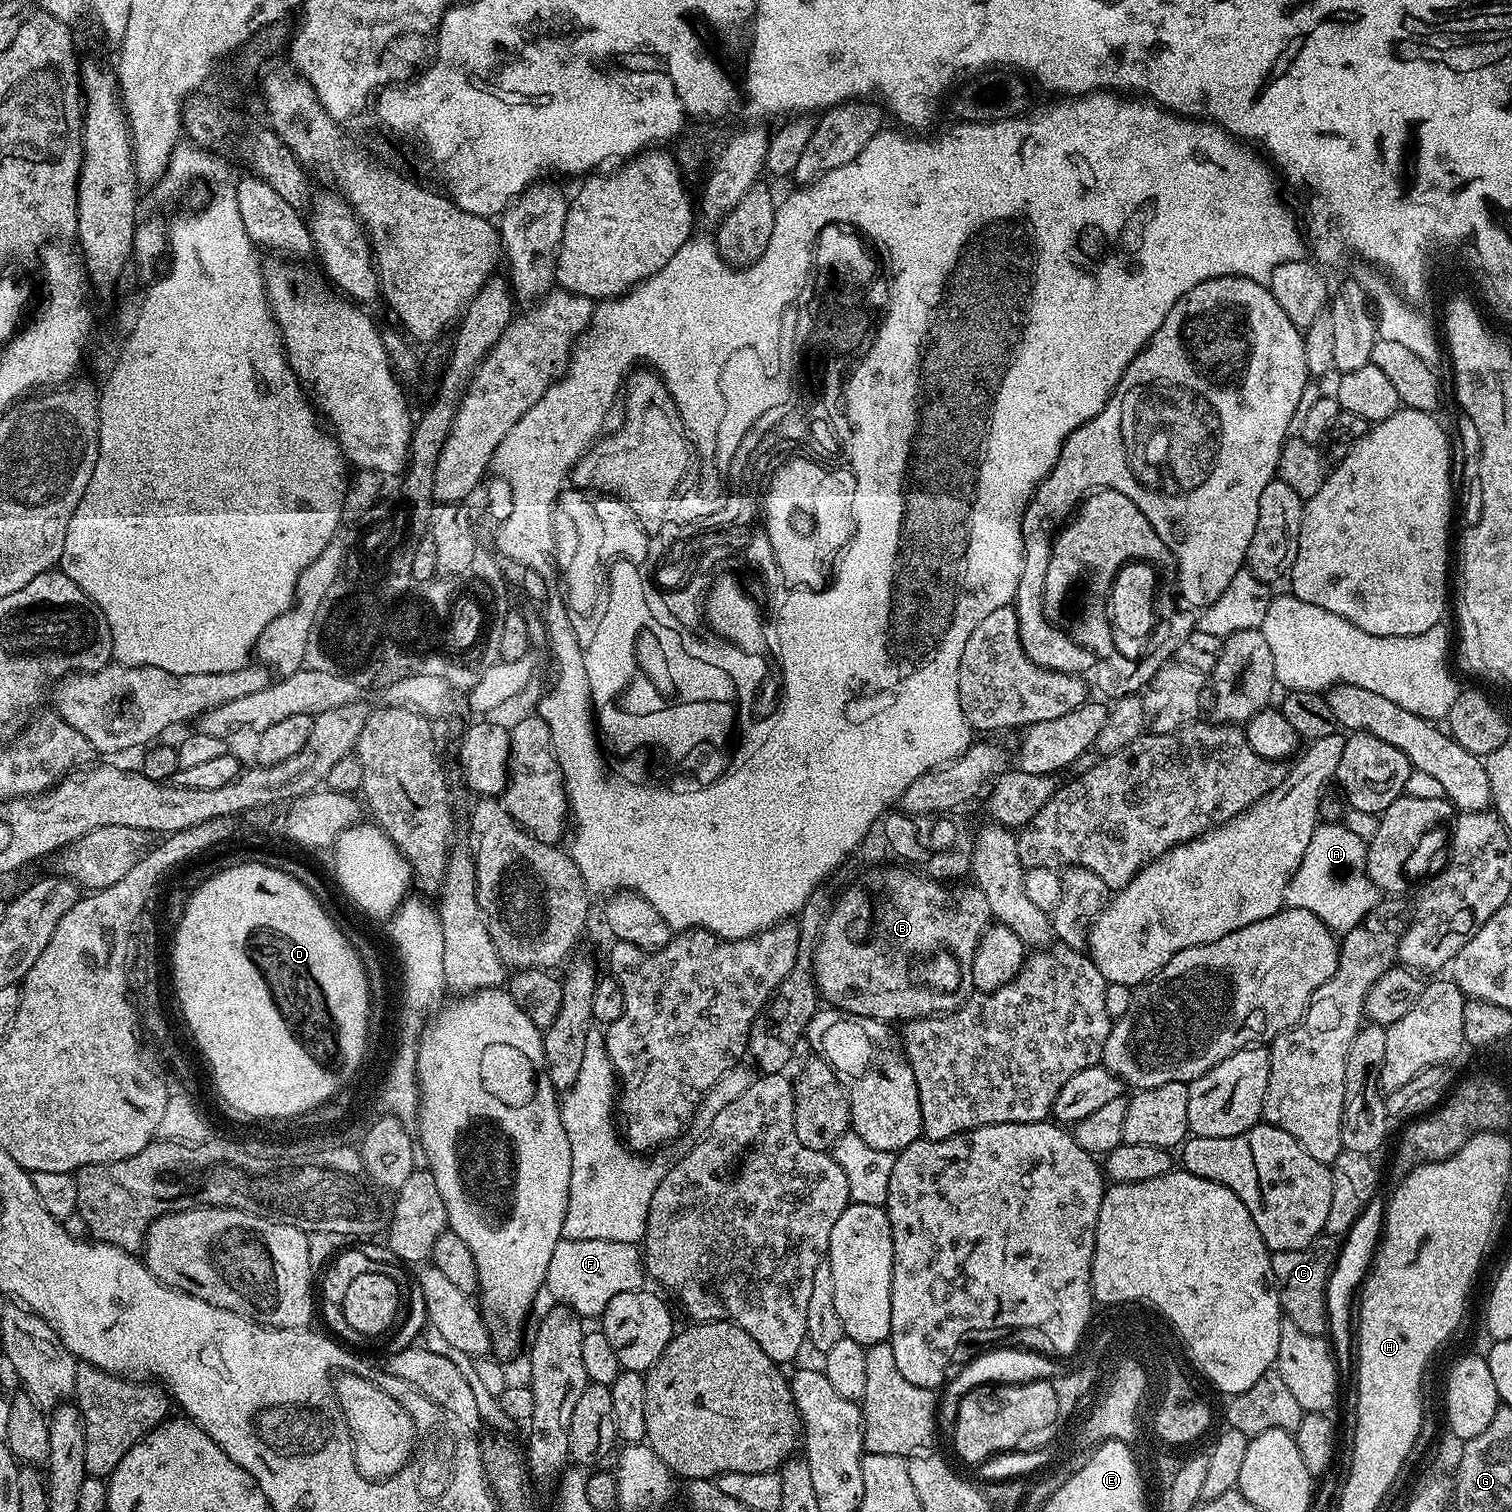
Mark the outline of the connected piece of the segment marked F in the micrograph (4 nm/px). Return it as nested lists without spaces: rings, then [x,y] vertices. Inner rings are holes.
[[[561,1238],[550,1258],[550,1266],[547,1267],[545,1285],[547,1291],[558,1300],[559,1303],[571,1308],[582,1318],[588,1316],[599,1317],[603,1315],[609,1300],[617,1294],[639,1291],[646,1281],[646,1269],[643,1264],[641,1249],[632,1243],[606,1242],[605,1239],[576,1239]]]

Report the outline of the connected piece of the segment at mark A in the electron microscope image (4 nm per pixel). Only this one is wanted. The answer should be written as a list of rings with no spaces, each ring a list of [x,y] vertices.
[[[1320,822],[1317,823],[1314,830],[1314,838],[1310,838],[1310,846],[1306,846],[1306,854],[1302,854],[1302,862],[1298,866],[1298,870],[1290,878],[1290,882],[1286,886],[1286,894],[1284,895],[1285,905],[1289,908],[1301,908],[1302,910],[1310,910],[1310,914],[1318,914],[1318,918],[1322,918],[1322,922],[1327,928],[1332,929],[1337,934],[1343,934],[1351,930],[1354,926],[1358,926],[1358,922],[1364,920],[1364,915],[1368,913],[1376,903],[1378,903],[1378,889],[1372,885],[1366,870],[1366,858],[1368,857],[1368,845],[1362,838],[1358,838],[1358,834],[1354,834],[1350,830],[1346,830],[1343,822]]]

